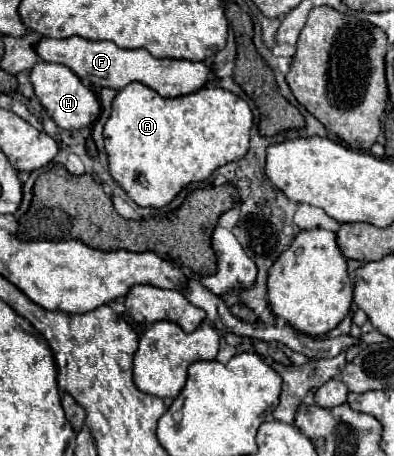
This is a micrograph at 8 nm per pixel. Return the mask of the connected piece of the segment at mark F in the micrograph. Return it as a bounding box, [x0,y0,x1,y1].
[37,36,217,98]

